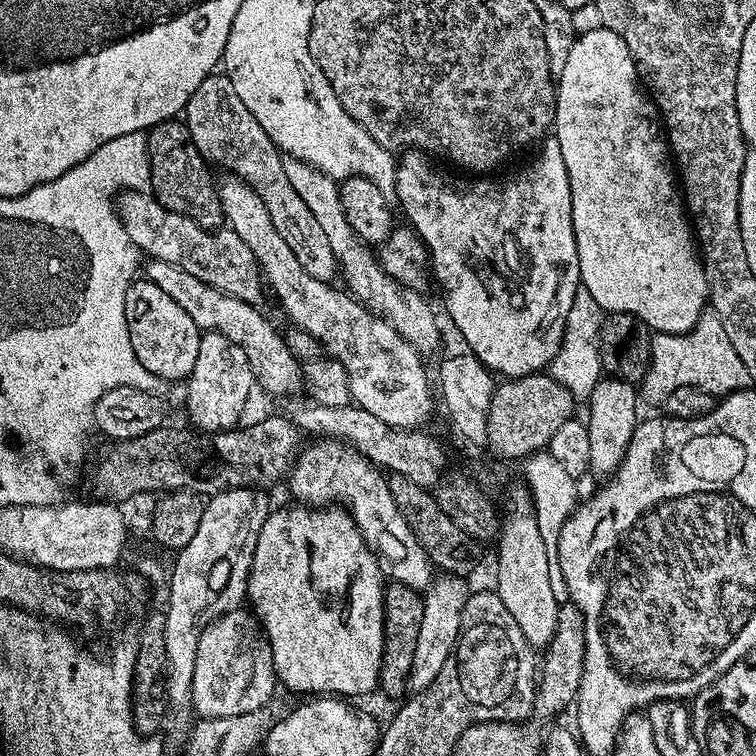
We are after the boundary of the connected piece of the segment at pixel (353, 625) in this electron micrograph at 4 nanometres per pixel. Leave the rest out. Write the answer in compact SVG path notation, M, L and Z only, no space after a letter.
M296 506L300 508L280 508L269 511L266 522L258 534L258 542L252 555L252 569L248 575L247 603L261 628L272 651L272 661L276 679L292 692L310 692L306 694L335 694L340 698L364 696L367 692L376 692L380 682L380 667L384 661L384 589L386 576L381 561L362 538L360 528L352 513L343 506Z

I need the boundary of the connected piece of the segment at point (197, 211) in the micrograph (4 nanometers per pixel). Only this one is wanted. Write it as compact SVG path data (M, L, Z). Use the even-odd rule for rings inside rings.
M173 118L161 124L155 124L148 129L146 135L152 179L151 195L156 197L163 208L174 214L182 214L182 218L190 218L190 222L202 226L202 230L219 232L225 227L226 221L218 184L215 179L212 181L213 169L208 161L204 159L198 146L194 146L188 125L183 119Z

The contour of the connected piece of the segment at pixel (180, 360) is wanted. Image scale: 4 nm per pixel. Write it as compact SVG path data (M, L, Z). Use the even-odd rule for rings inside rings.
M137 278L126 290L126 330L130 334L130 346L134 346L134 354L138 354L138 362L150 370L161 382L168 380L187 381L197 361L198 346L202 330L154 282L147 278Z

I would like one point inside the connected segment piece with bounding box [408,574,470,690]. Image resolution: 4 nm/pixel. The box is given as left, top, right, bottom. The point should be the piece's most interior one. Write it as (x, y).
(444, 601)

